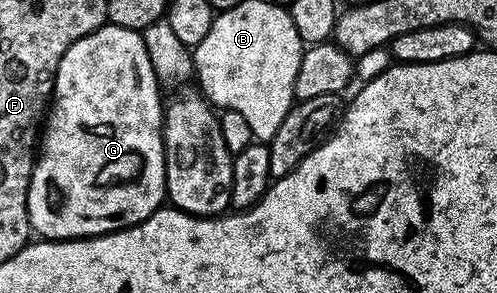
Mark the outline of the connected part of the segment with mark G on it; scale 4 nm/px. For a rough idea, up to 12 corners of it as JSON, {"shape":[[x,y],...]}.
{"shape":[[104,23],[55,76],[27,192],[48,241],[148,221],[165,101]]}

